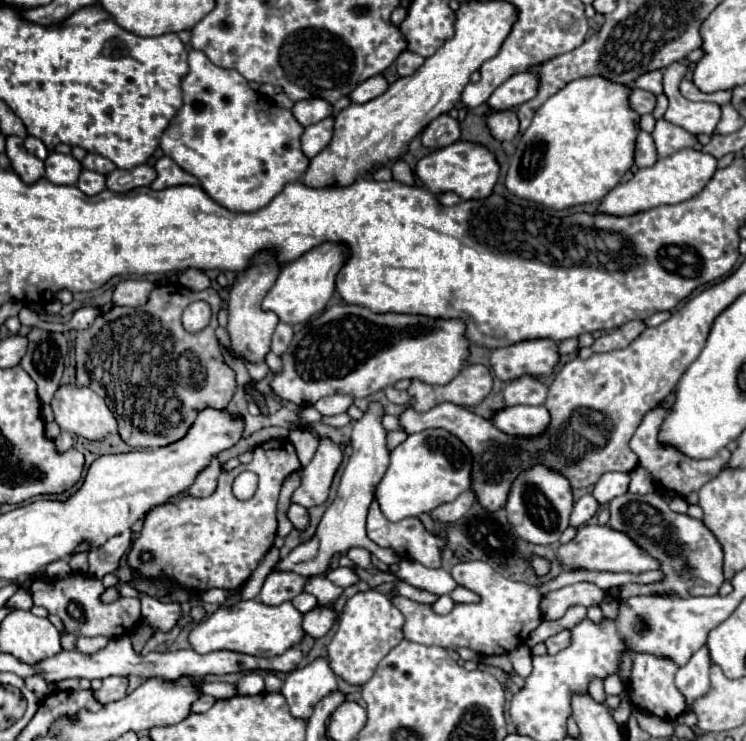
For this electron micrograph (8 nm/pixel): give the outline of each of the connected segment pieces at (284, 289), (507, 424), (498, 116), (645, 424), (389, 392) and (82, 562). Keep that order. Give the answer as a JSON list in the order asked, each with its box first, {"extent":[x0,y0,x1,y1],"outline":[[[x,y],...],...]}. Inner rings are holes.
[{"extent":[262,242,348,324],"outline":[[[328,242],[322,246],[316,246],[314,250],[310,250],[310,254],[304,254],[302,258],[282,266],[272,290],[266,294],[262,302],[262,310],[274,312],[286,324],[304,324],[312,316],[322,314],[328,300],[334,294],[334,278],[342,268],[346,256],[348,252],[342,244]]]},{"extent":[492,406,548,436],"outline":[[[504,406],[492,414],[492,424],[510,436],[538,436],[548,422],[544,406]]]},{"extent":[486,110,518,142],"outline":[[[514,110],[490,114],[486,118],[486,124],[492,130],[492,136],[500,142],[502,140],[514,140],[514,136],[518,134],[518,116],[516,116]]]},{"extent":[630,406,730,498],"outline":[[[660,406],[650,410],[644,416],[644,420],[640,422],[640,426],[636,428],[636,432],[634,432],[632,440],[630,440],[630,448],[638,456],[638,464],[652,474],[654,482],[658,482],[662,488],[674,492],[676,496],[686,498],[690,492],[698,492],[706,482],[710,482],[710,478],[716,478],[722,472],[722,468],[730,460],[730,450],[722,448],[718,452],[718,456],[712,458],[712,460],[690,460],[688,456],[684,456],[682,452],[678,452],[674,448],[662,448],[658,444],[658,430],[660,430],[660,424],[666,418],[666,414],[668,414],[668,410],[664,410]]]},{"extent":[384,386,410,406],"outline":[[[388,386],[388,388],[384,390],[384,394],[386,394],[386,398],[388,398],[392,404],[402,404],[402,406],[406,406],[406,404],[410,402],[410,396],[408,396],[406,390],[396,390],[396,388]]]},{"extent":[70,552,88,574],"outline":[[[86,552],[72,556],[72,558],[70,558],[70,568],[72,568],[74,572],[86,574],[86,572],[88,572],[88,558],[86,558]]]}]

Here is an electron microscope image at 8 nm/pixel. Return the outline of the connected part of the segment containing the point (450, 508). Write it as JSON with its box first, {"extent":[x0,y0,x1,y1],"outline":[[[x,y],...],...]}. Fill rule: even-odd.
{"extent":[430,492,474,522],"outline":[[[462,492],[454,502],[446,502],[438,508],[434,508],[430,512],[430,516],[438,522],[454,522],[458,518],[462,518],[466,514],[466,510],[470,510],[474,502],[474,494],[472,492]]]}

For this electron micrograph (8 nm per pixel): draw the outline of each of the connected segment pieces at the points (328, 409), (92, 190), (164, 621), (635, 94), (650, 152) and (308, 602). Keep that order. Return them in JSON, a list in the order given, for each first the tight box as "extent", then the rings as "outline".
[{"extent":[314,394,352,416],"outline":[[[332,394],[332,396],[320,398],[320,400],[314,404],[314,408],[316,408],[322,416],[336,416],[336,414],[346,412],[350,404],[352,404],[352,398],[350,398],[350,396]]]},{"extent":[76,170,106,196],"outline":[[[82,170],[80,172],[80,178],[78,178],[78,184],[76,184],[84,194],[88,196],[94,196],[98,192],[102,192],[106,188],[106,178],[98,172],[92,172],[92,170]]]},{"extent":[138,594,180,632],"outline":[[[138,594],[140,604],[142,604],[142,620],[150,626],[154,626],[156,630],[168,632],[176,626],[178,618],[180,618],[180,604],[162,604],[156,598],[148,596],[148,594]]]},{"extent":[628,88,656,114],"outline":[[[632,88],[630,96],[628,96],[628,102],[630,102],[630,108],[638,114],[650,114],[654,110],[654,104],[656,104],[656,96],[646,92],[646,90],[638,90],[638,88]]]},{"extent":[634,132,658,168],"outline":[[[640,132],[636,140],[636,152],[634,152],[634,164],[638,168],[652,166],[658,160],[658,154],[654,150],[654,140],[648,132]]]},{"extent":[292,592,318,614],"outline":[[[306,592],[298,594],[298,596],[292,600],[292,604],[294,604],[294,608],[296,608],[298,612],[302,612],[302,614],[308,614],[310,610],[314,610],[314,608],[318,606],[316,598],[314,598],[312,594],[306,594]]]}]

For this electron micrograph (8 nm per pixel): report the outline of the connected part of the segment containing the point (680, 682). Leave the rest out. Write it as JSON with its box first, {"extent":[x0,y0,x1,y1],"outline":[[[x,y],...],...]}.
{"extent":[676,648,710,710],"outline":[[[700,648],[686,666],[682,666],[676,672],[676,688],[682,692],[682,696],[686,698],[688,710],[692,710],[692,704],[706,696],[706,692],[710,690],[710,678],[708,678],[708,670],[710,670],[710,656],[708,656],[708,648]]]}

